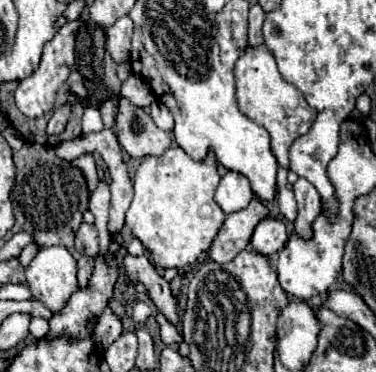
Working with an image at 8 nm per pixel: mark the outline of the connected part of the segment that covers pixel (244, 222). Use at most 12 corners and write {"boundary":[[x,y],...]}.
{"boundary":[[256,197],[230,213],[210,247],[216,263],[232,261],[268,215]]}

